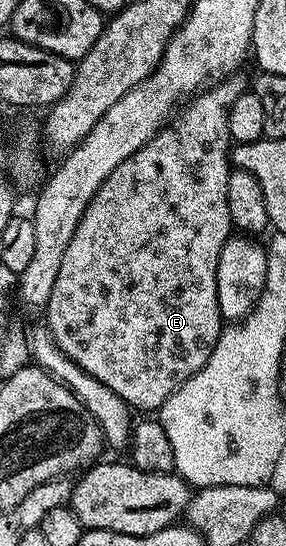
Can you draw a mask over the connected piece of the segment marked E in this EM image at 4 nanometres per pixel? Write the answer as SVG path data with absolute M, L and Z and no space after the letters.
M234 72L214 81L208 88L194 94L174 113L155 137L147 140L147 144L143 144L139 152L127 156L127 160L123 160L123 164L119 164L119 168L115 168L115 172L111 172L111 176L103 180L99 192L95 192L89 207L83 212L75 228L75 236L71 244L67 244L67 252L63 252L63 264L59 264L59 276L55 276L55 288L51 288L51 296L43 308L44 325L51 332L55 344L59 344L59 348L63 348L63 352L71 356L71 360L75 360L79 368L83 368L83 372L107 384L107 388L111 388L111 392L118 394L134 411L160 411L161 405L188 378L195 376L195 372L199 372L203 364L207 364L221 335L223 319L219 312L219 296L215 292L215 268L219 264L219 252L223 252L223 244L233 230L233 221L227 212L227 180L231 169L231 139L227 128L227 116L231 104L235 104L235 100L239 100L239 96L246 93L246 90L247 78L245 82L241 72Z

